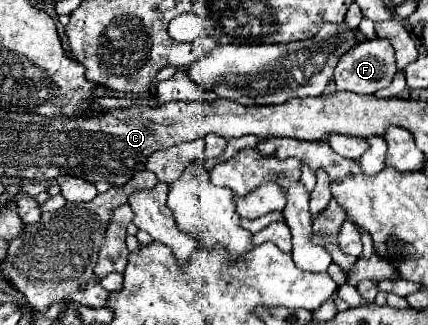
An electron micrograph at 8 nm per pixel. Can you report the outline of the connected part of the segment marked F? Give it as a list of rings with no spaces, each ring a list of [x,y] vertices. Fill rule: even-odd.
[[[375,37],[373,40],[366,39],[339,59],[335,68],[335,83],[337,83],[337,89],[341,91],[373,95],[375,91],[387,87],[395,73],[397,73],[397,67],[395,67],[395,55],[393,55],[391,43],[387,39]]]

